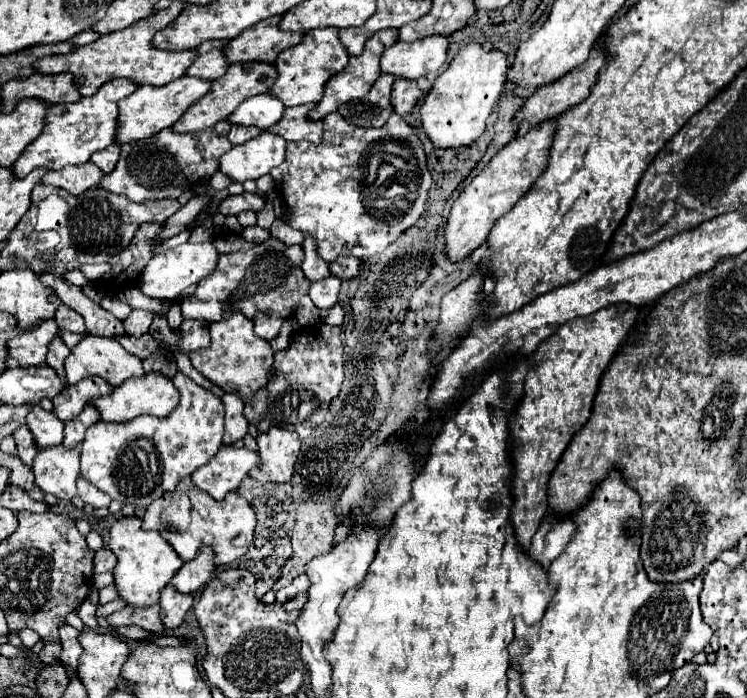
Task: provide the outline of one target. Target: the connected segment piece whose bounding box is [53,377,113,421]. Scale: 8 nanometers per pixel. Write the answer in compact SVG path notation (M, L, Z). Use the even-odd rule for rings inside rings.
M87 377L87 379L79 381L77 385L67 385L57 395L57 399L53 399L53 405L55 405L53 413L61 421L69 421L83 411L83 407L87 405L89 399L109 395L111 391L113 391L113 385L105 385L105 381L101 381L101 377Z

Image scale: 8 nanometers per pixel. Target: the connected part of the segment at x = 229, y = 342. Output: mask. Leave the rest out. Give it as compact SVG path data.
M227 311L221 321L209 323L211 347L199 349L189 355L193 367L207 377L211 383L219 385L225 393L239 393L243 401L251 401L259 387L271 381L273 373L273 355L271 345L253 333L253 321L243 313Z

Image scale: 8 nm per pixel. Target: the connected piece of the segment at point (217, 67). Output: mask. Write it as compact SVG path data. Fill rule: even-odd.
M205 41L205 45L199 45L197 59L187 69L187 75L203 79L217 79L225 75L229 63L225 61L225 57L221 57L221 45L225 45L225 41Z

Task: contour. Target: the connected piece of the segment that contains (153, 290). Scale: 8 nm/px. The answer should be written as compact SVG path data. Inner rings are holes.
M211 241L183 243L163 255L153 257L147 263L147 267L141 273L141 281L143 281L141 291L153 299L177 299L183 293L183 289L187 289L189 285L197 285L199 281L203 281L213 273L213 269L217 267L217 257L219 257L219 251Z

